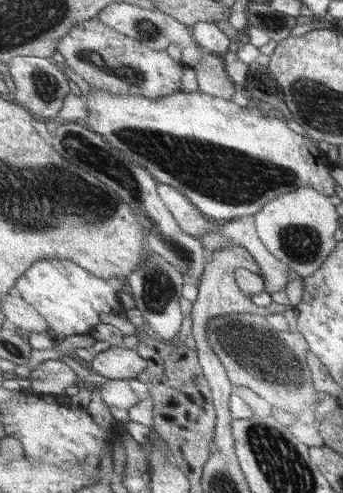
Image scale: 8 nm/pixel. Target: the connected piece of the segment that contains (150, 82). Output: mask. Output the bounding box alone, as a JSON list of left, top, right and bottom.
[59,18,184,99]

